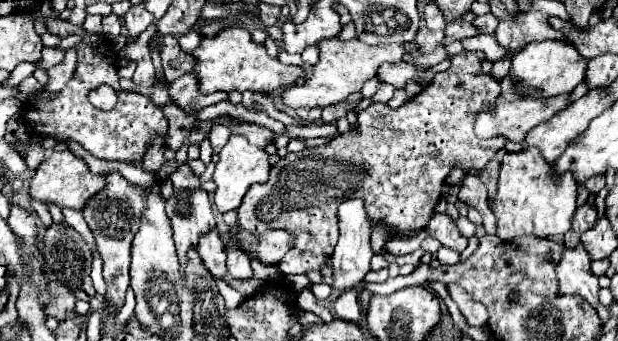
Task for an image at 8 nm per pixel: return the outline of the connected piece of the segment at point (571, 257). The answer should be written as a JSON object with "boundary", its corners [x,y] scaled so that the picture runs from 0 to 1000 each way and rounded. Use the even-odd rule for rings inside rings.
{"boundary":[[[942,710],[929,727],[909,716],[909,757],[900,780],[909,862],[939,862],[961,903],[968,897],[968,815],[955,798],[955,751]]]}

